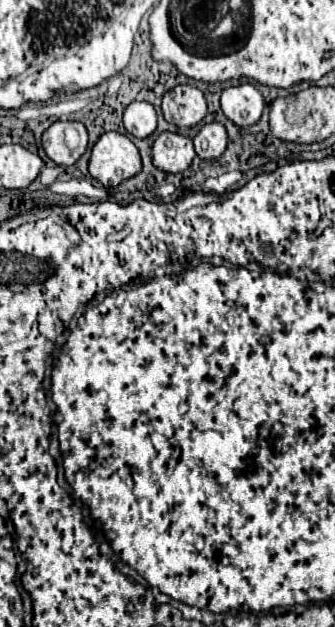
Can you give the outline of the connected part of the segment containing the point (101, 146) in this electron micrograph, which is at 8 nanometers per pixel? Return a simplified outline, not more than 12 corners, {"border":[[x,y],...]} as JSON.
{"border":[[108,131],[92,147],[88,171],[104,187],[140,173],[138,147]]}

